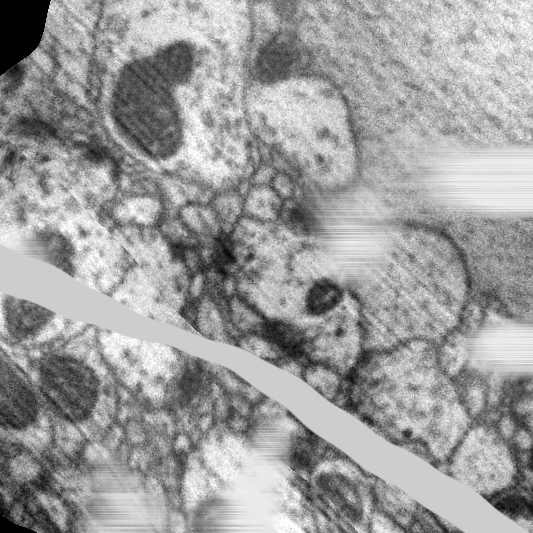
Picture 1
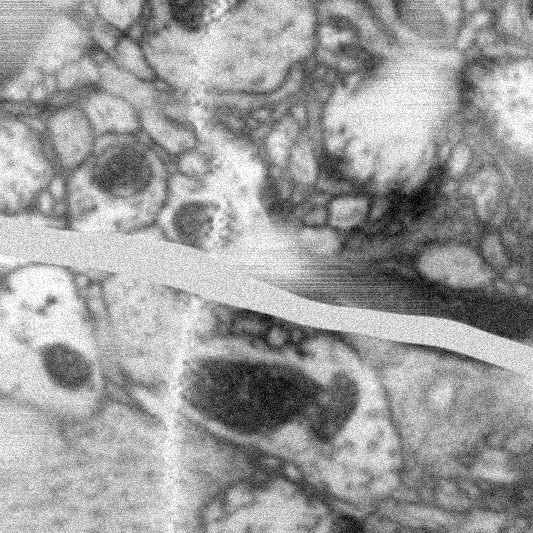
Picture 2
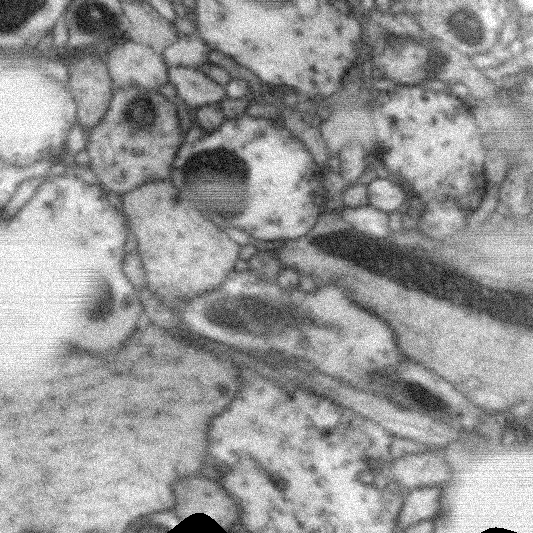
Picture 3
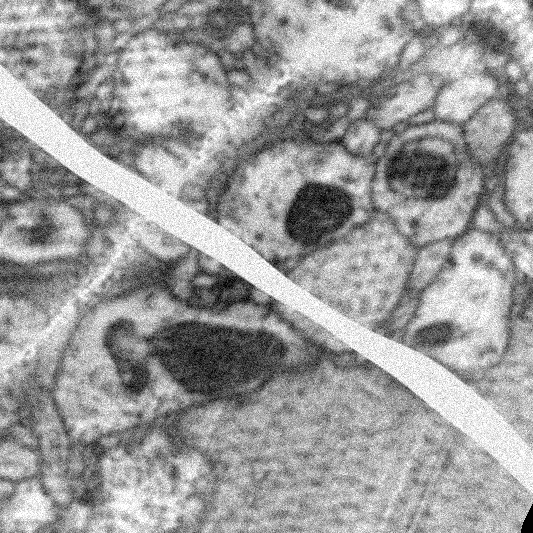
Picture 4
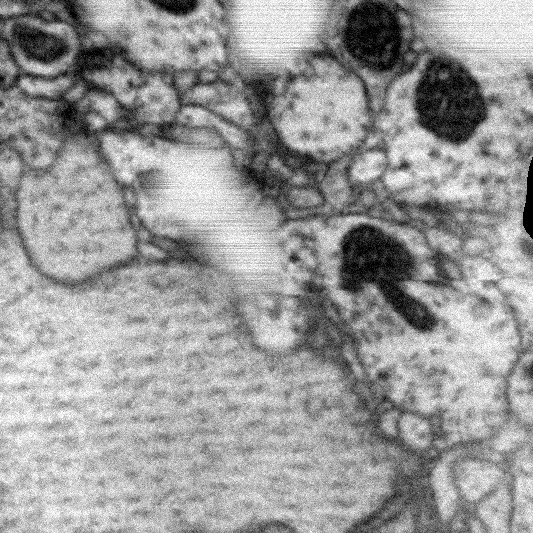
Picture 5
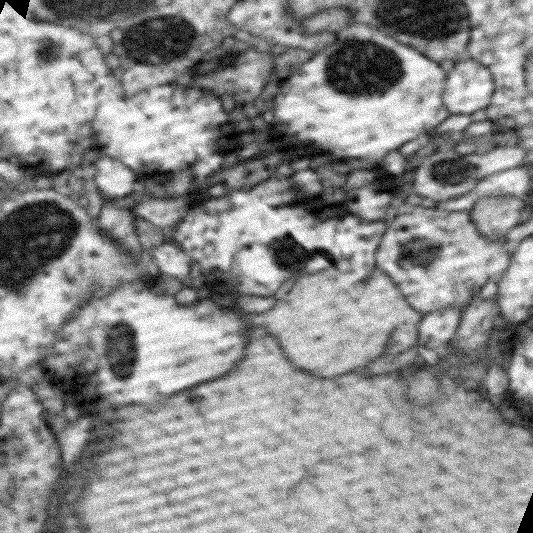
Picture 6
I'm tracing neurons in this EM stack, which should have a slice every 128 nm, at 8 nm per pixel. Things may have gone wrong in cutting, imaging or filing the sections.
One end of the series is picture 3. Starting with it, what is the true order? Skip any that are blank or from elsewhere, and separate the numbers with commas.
3, 2, 4, 6, 1, 5

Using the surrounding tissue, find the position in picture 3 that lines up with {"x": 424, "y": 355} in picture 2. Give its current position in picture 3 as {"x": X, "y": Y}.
{"x": 476, "y": 320}

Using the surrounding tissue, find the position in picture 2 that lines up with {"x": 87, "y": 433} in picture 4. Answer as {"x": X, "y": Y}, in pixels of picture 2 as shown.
{"x": 356, "y": 506}

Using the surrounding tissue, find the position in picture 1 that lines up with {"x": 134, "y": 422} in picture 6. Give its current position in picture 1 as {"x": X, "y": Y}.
{"x": 347, "y": 58}

